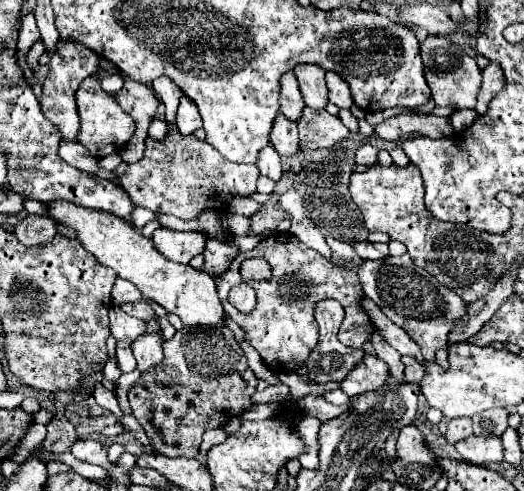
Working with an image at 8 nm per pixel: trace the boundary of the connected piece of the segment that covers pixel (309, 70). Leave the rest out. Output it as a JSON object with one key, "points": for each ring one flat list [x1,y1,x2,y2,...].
{"points":[[301,64,293,68,297,80,299,80,299,88,303,94,303,100,309,108,319,110,325,108,327,104,327,86,325,86,325,70,321,70,321,66,313,66,313,64]]}

